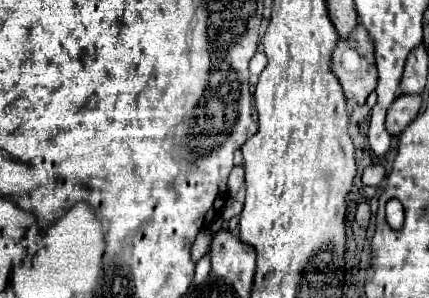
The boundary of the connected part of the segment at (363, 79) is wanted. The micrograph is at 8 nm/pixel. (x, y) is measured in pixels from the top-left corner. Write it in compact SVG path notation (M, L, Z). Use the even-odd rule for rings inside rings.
M356 32L338 42L332 52L332 70L342 84L344 94L354 104L366 104L368 94L376 88L376 58L374 46L360 46Z

